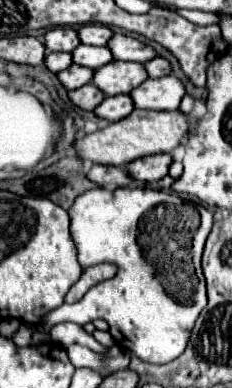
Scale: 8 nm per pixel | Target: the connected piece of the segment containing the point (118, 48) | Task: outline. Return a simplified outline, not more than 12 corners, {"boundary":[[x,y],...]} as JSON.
{"boundary":[[115,33],[107,43],[113,59],[147,63],[155,51]]}

